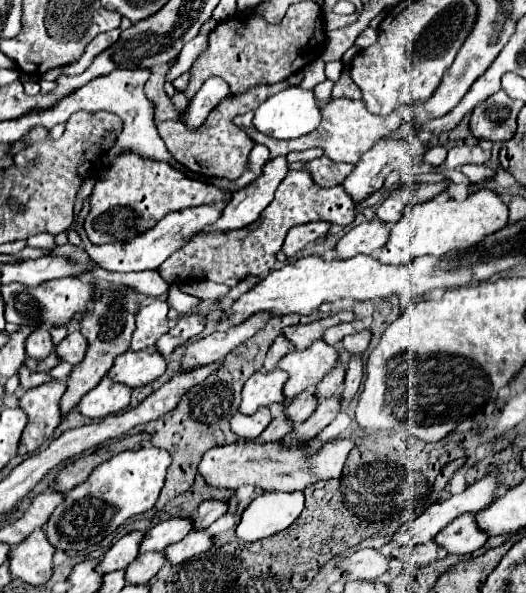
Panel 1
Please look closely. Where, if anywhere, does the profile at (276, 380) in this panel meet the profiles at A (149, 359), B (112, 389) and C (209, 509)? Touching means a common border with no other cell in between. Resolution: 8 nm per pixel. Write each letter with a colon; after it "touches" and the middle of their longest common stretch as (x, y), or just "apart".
A: apart
B: apart
C: apart

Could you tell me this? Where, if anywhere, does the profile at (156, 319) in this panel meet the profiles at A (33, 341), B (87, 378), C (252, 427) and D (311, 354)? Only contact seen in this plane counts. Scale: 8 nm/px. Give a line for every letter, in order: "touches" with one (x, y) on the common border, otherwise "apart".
A: apart
B: touches (134, 327)
C: apart
D: apart

